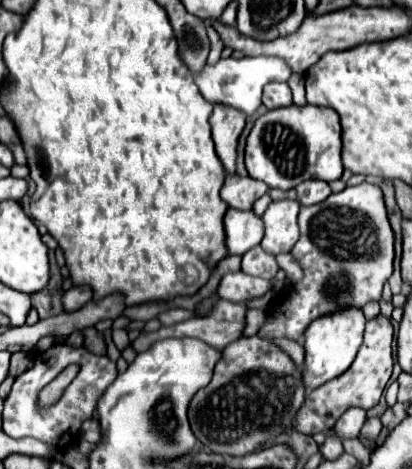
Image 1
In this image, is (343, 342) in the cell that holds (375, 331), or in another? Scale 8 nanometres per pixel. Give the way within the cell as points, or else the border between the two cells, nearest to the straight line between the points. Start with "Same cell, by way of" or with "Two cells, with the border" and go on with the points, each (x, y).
Two cells, with the border (308, 392), (318, 389), (318, 386), (323, 386), (326, 382), (332, 381), (350, 369), (362, 345), (367, 319)

